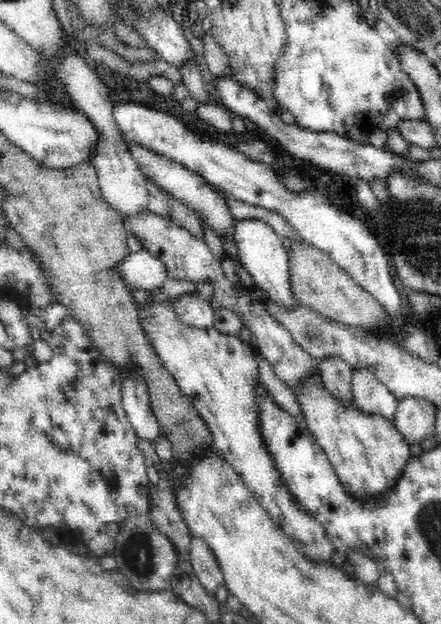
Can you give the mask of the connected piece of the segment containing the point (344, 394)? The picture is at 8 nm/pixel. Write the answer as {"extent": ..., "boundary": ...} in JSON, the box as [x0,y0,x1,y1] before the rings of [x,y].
{"extent":[320,356,355,406],"boundary":[[[336,356],[322,359],[320,372],[325,390],[341,406],[355,406],[352,393],[352,378],[354,371],[341,358]]]}

